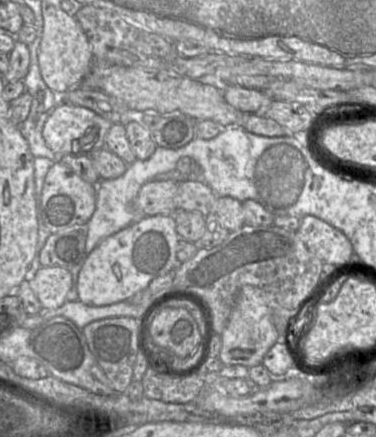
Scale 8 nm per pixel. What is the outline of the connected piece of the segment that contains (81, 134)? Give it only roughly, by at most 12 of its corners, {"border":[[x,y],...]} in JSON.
{"border":[[56,102],[42,135],[59,157],[105,147],[111,121]]}

